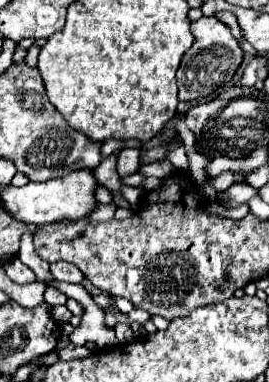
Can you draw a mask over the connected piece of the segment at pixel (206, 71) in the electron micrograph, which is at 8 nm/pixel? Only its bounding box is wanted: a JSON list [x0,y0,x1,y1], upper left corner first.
[177,16,243,100]

